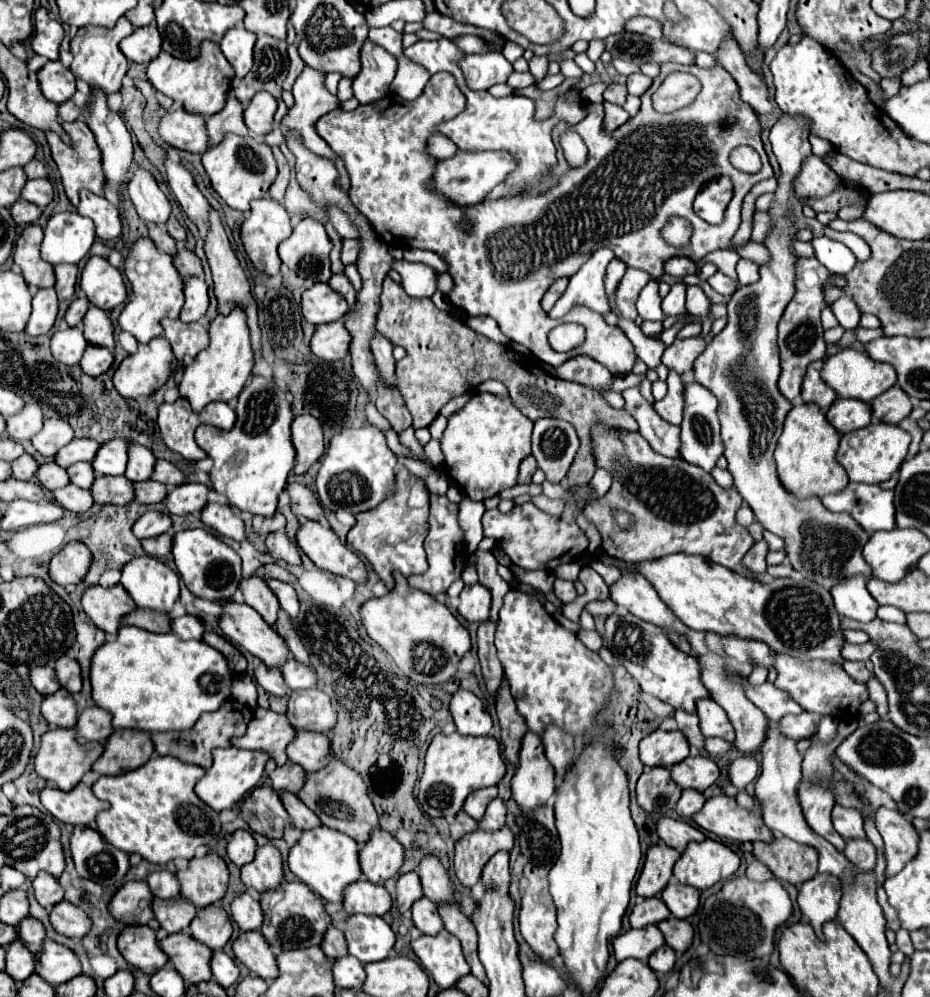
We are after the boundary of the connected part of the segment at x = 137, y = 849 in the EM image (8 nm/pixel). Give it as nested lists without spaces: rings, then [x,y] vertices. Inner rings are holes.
[[[153,755],[145,765],[141,765],[131,773],[117,775],[117,777],[99,777],[91,789],[95,791],[97,799],[107,801],[111,807],[97,815],[97,831],[113,847],[125,853],[137,853],[151,863],[167,863],[177,857],[191,859],[199,845],[209,845],[209,841],[213,839],[213,821],[215,821],[215,835],[219,833],[219,825],[221,825],[219,813],[211,811],[193,791],[195,783],[203,775],[205,775],[203,767],[181,763],[175,757]]]

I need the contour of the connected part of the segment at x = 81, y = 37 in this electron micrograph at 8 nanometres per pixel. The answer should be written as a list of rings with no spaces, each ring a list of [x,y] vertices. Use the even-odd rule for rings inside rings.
[[[121,17],[113,29],[81,27],[77,31],[77,35],[71,39],[71,53],[73,53],[71,71],[73,71],[73,75],[77,79],[85,81],[89,87],[101,89],[105,95],[117,93],[121,89],[121,79],[129,71],[129,61],[119,51],[119,41],[131,33],[133,33],[133,25],[125,17]]]

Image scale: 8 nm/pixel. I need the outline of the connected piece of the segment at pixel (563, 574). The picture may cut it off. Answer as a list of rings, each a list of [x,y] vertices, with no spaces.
[[[563,563],[563,565],[559,565],[559,567],[555,569],[555,575],[557,575],[559,579],[575,581],[577,575],[579,575],[579,571],[581,571],[581,565],[579,565],[579,563]]]

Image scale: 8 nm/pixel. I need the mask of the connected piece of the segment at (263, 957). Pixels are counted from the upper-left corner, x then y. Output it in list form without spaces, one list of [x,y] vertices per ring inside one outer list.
[[[259,931],[241,933],[233,941],[233,953],[239,963],[243,963],[249,971],[259,975],[261,979],[273,981],[279,975],[275,957]]]

